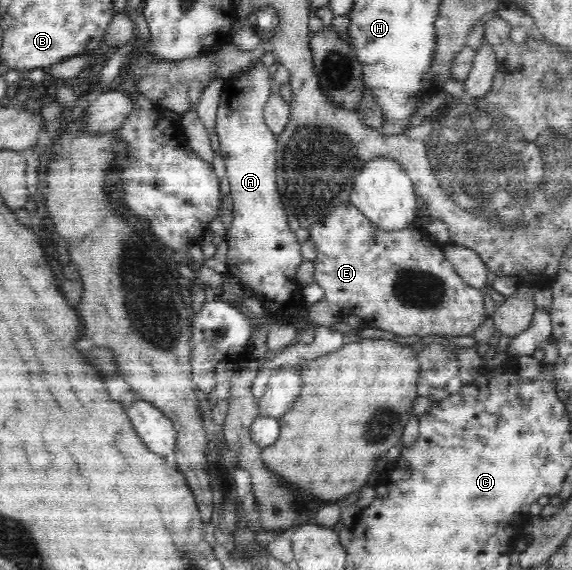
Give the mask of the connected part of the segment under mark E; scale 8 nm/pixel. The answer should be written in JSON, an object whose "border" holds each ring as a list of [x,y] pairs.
{"border":[[[341,203],[326,212],[319,223],[313,223],[310,239],[315,242],[317,256],[314,282],[324,289],[324,298],[343,309],[346,316],[357,315],[364,324],[401,337],[409,335],[438,335],[467,337],[485,323],[485,306],[482,290],[467,285],[455,271],[443,251],[435,247],[425,228],[411,225],[401,231],[383,231],[375,227],[351,203]]]}

